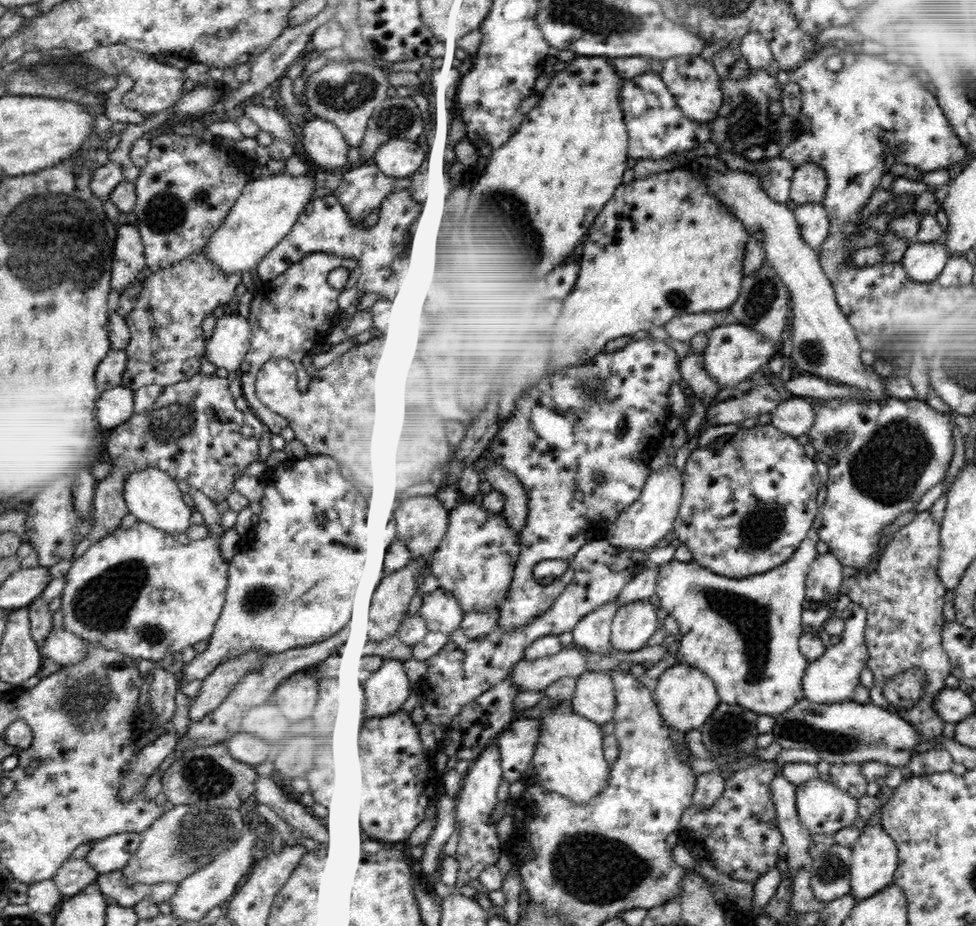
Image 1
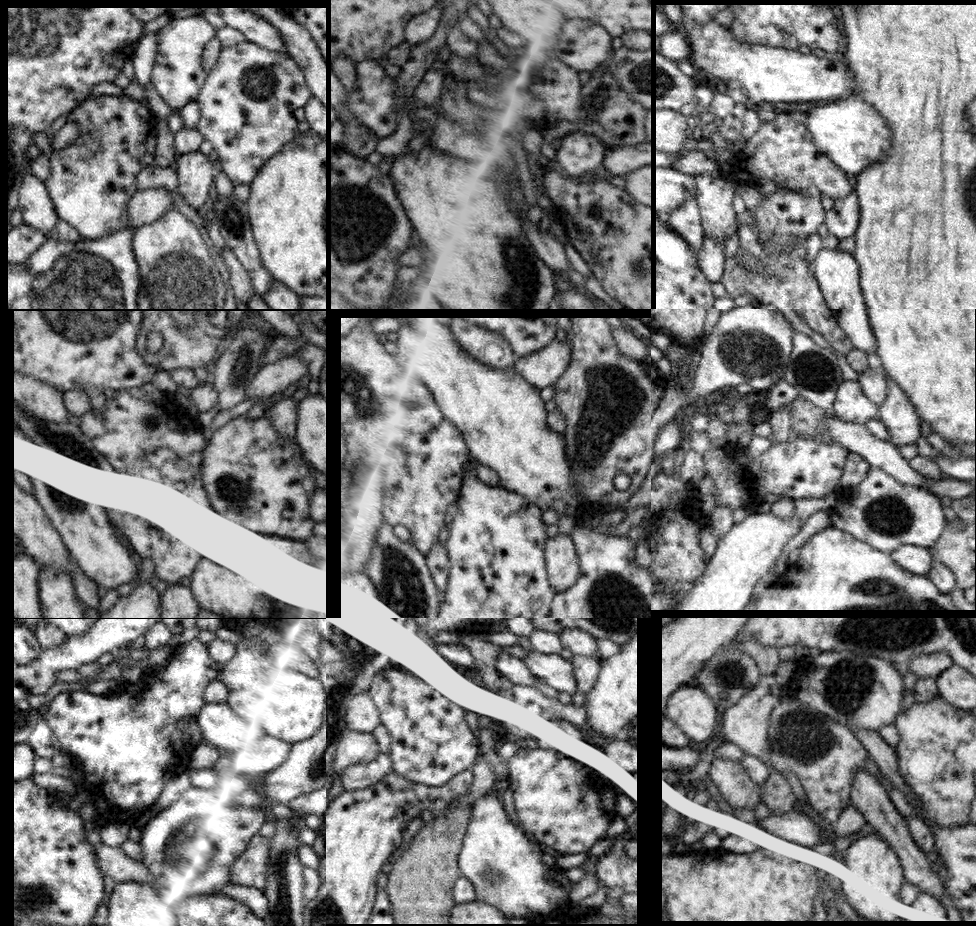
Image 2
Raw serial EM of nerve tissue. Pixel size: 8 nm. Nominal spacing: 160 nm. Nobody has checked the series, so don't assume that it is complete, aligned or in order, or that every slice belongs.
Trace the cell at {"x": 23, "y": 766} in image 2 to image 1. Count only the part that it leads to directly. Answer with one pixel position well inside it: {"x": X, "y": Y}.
{"x": 972, "y": 733}

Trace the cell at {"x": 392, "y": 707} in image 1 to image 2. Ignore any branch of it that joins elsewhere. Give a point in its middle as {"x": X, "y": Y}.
{"x": 553, "y": 671}

